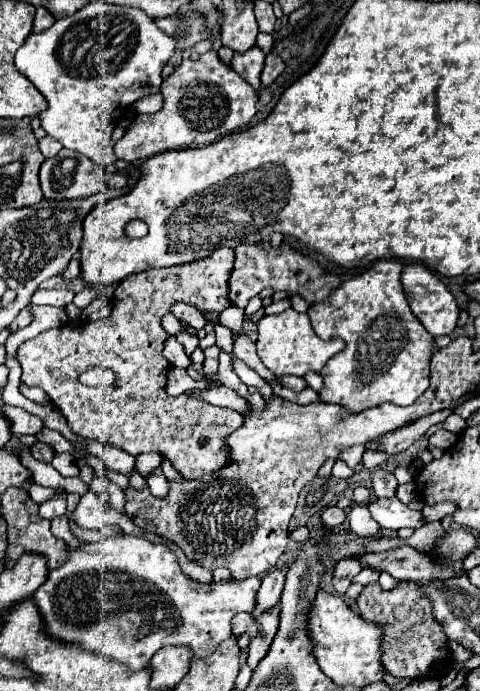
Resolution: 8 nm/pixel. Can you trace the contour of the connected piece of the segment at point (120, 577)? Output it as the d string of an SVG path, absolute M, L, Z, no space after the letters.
M122 533L98 543L84 543L76 551L70 549L66 563L48 575L32 601L40 611L44 633L52 639L76 645L84 651L108 655L130 671L140 671L150 663L152 655L166 645L190 647L192 661L212 655L214 647L232 635L232 617L240 611L254 611L258 587L258 577L234 583L198 583L182 573L176 557L164 545L154 545L142 537Z

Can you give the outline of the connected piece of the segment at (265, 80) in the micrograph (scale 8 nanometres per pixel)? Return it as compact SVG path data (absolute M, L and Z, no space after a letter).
M270 51L266 55L266 61L264 61L264 71L260 75L260 83L262 87L268 87L280 73L284 71L284 63L280 59L280 55L276 51Z

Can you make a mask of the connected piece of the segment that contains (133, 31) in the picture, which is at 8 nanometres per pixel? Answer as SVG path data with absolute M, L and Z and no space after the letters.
M92 1L74 15L62 17L44 33L32 33L32 37L28 37L16 51L14 61L48 101L48 109L38 115L42 129L50 137L58 139L66 149L78 151L94 159L94 163L106 167L116 161L110 137L120 111L130 107L140 97L160 91L162 69L174 55L174 47L176 41L162 33L144 11Z

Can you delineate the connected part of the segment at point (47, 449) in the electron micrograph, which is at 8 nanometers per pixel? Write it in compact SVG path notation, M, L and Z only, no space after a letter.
M37 441L31 448L30 452L34 458L44 463L51 463L54 457L54 450L50 445Z

